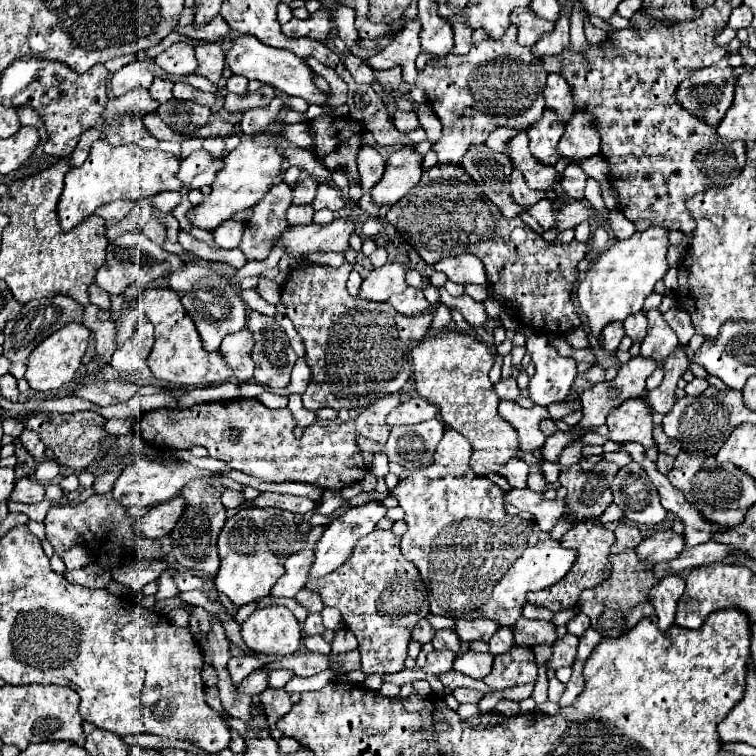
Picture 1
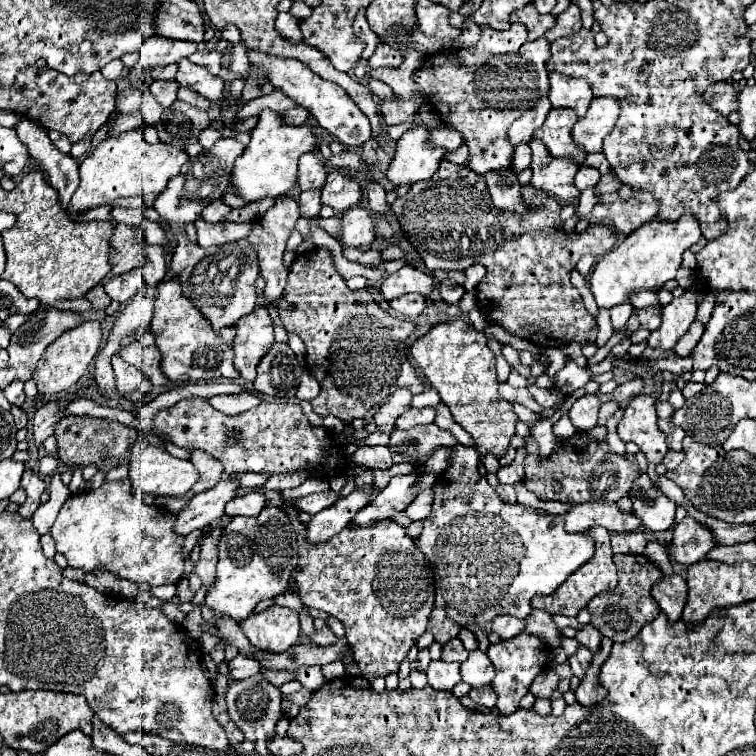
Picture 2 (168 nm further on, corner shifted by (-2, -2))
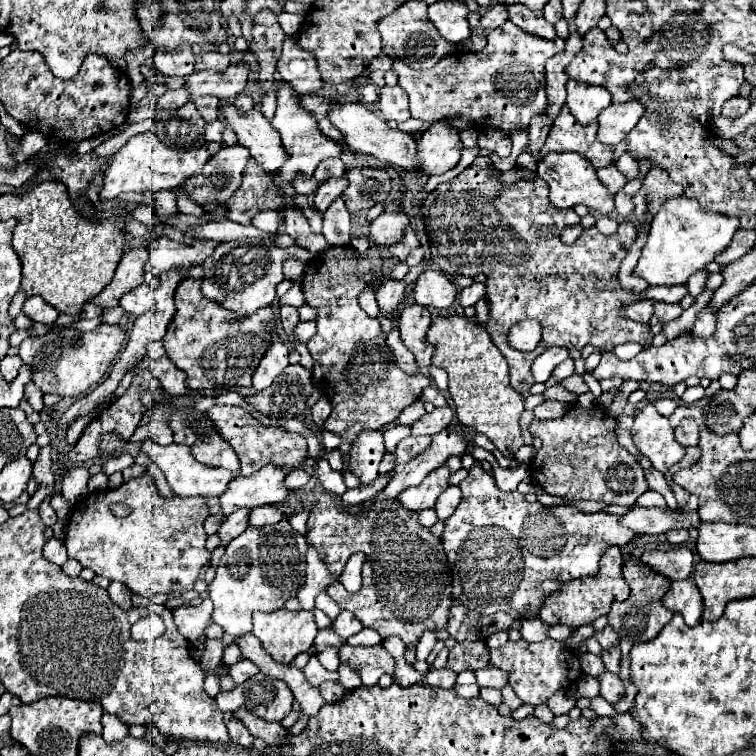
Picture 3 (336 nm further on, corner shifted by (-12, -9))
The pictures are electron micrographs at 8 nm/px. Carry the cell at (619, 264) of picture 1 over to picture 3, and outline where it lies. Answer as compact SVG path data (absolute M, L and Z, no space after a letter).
M682 195L676 199L666 199L664 207L660 207L650 225L650 235L634 275L646 279L650 285L678 285L686 283L692 273L704 269L730 245L734 233L740 229L740 219L708 213L700 207L700 203L696 203L696 199Z

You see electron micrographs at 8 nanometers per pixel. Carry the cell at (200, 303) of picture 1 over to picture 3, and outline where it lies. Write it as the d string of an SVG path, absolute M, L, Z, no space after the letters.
M236 239L220 243L216 251L202 263L204 279L202 293L204 297L218 301L222 307L238 315L252 315L256 309L266 307L276 297L276 285L284 281L282 261L286 259L286 249L276 247L268 239Z

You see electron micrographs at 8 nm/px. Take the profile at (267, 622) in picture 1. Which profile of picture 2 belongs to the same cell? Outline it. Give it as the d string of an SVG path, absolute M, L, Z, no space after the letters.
M270 606L240 622L250 644L266 652L286 652L300 638L298 614L284 606Z

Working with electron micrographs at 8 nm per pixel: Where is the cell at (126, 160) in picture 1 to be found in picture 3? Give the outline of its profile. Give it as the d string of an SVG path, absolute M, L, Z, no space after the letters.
M144 131L128 139L128 143L116 153L110 169L104 173L104 187L100 191L100 199L108 201L120 193L144 193L144 191L162 191L162 189L176 189L182 181L198 175L204 163L212 155L208 153L206 145L194 151L178 151L164 145L154 131Z

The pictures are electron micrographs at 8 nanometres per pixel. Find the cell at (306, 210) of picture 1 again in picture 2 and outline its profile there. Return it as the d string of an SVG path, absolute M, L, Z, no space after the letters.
M308 190L308 192L302 192L300 198L298 198L298 204L300 204L300 216L304 218L314 218L318 216L320 212L320 190Z

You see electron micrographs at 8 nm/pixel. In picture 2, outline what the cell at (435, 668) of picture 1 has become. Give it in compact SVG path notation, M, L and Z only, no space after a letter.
M430 662L428 670L426 670L426 676L428 676L428 684L436 690L452 690L458 682L460 682L460 672L458 672L460 664L458 662Z

